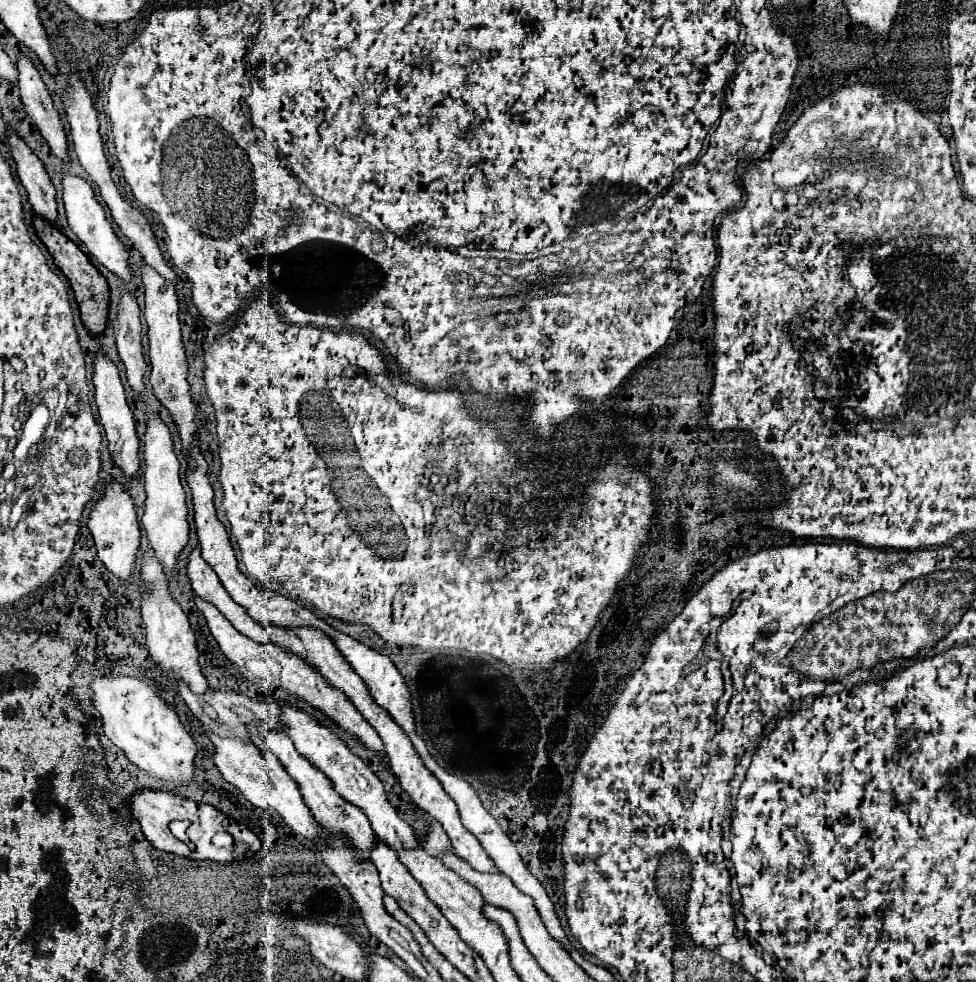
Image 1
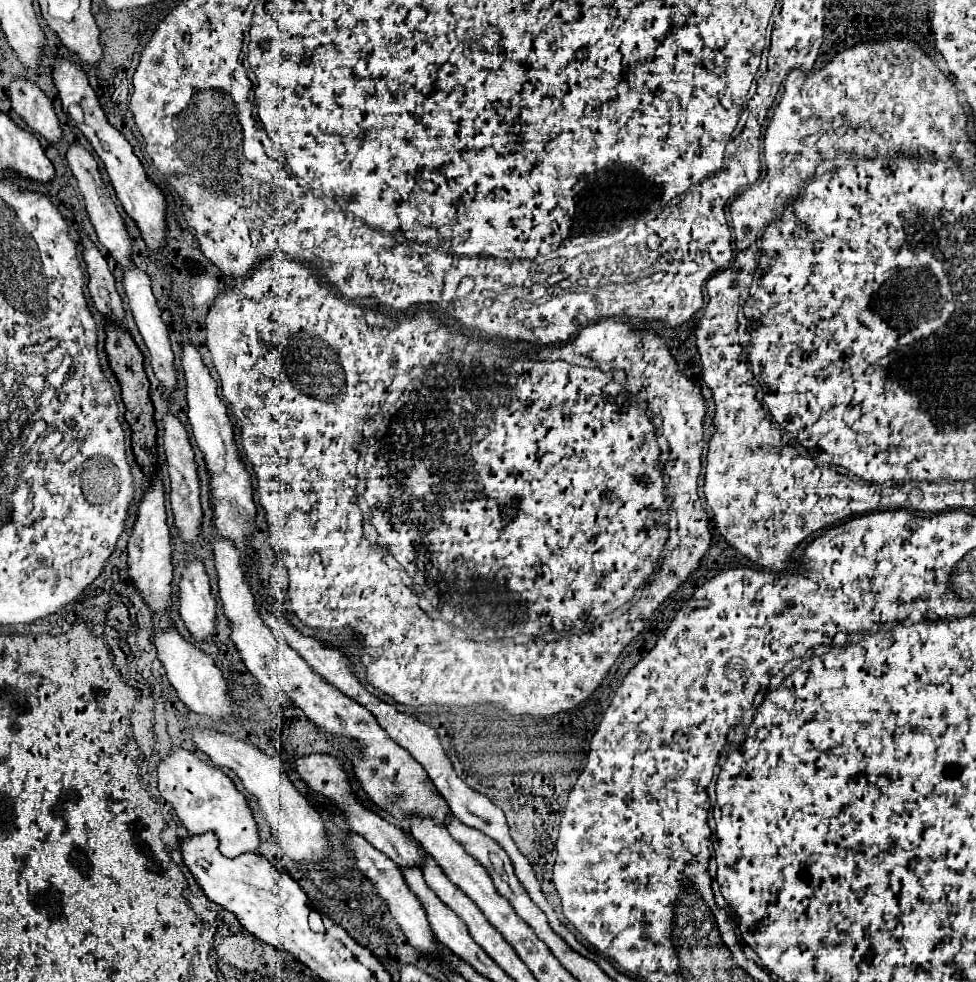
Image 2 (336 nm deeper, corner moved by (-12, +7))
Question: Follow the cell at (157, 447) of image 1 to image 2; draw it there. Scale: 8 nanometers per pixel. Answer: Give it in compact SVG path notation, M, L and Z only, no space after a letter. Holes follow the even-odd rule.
M191 559L179 583L179 615L195 641L211 641L217 625L215 599L203 563Z

